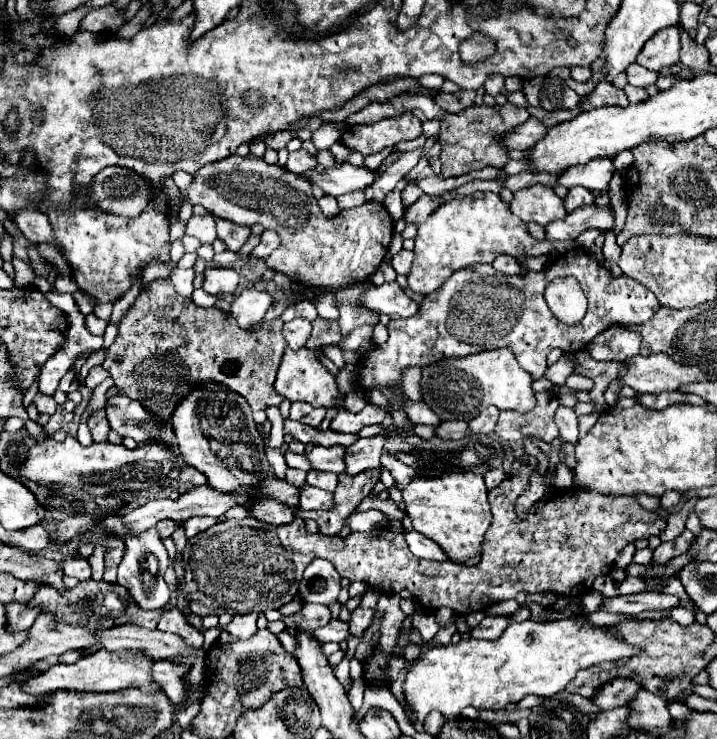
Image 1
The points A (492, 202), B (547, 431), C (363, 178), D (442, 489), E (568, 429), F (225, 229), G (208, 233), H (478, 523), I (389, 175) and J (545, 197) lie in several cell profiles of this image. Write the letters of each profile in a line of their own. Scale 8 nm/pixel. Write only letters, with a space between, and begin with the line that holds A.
A
B
C
D H
E
F
G
I
J

